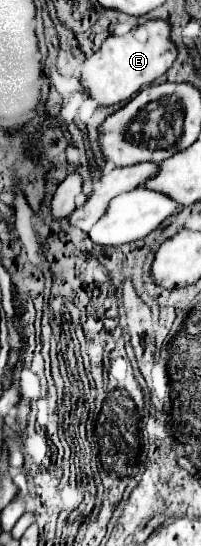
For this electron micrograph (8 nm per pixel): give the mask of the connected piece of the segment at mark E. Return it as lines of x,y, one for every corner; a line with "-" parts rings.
157,18
147,20
125,36
109,36
103,46
91,58
87,58
81,72
81,82
87,88
89,98
95,98
103,106
121,104
161,78
173,66
179,52
177,44
171,38
171,30
173,26
169,20

